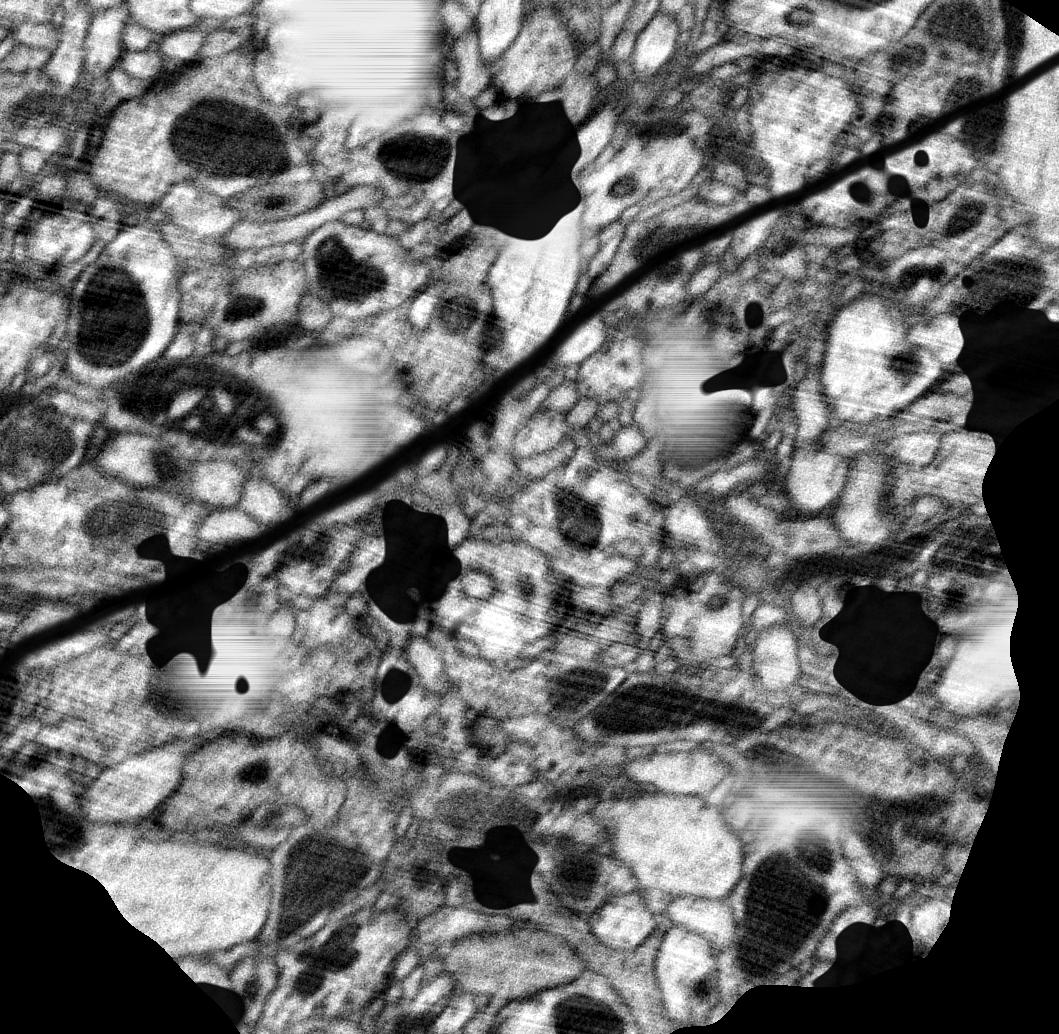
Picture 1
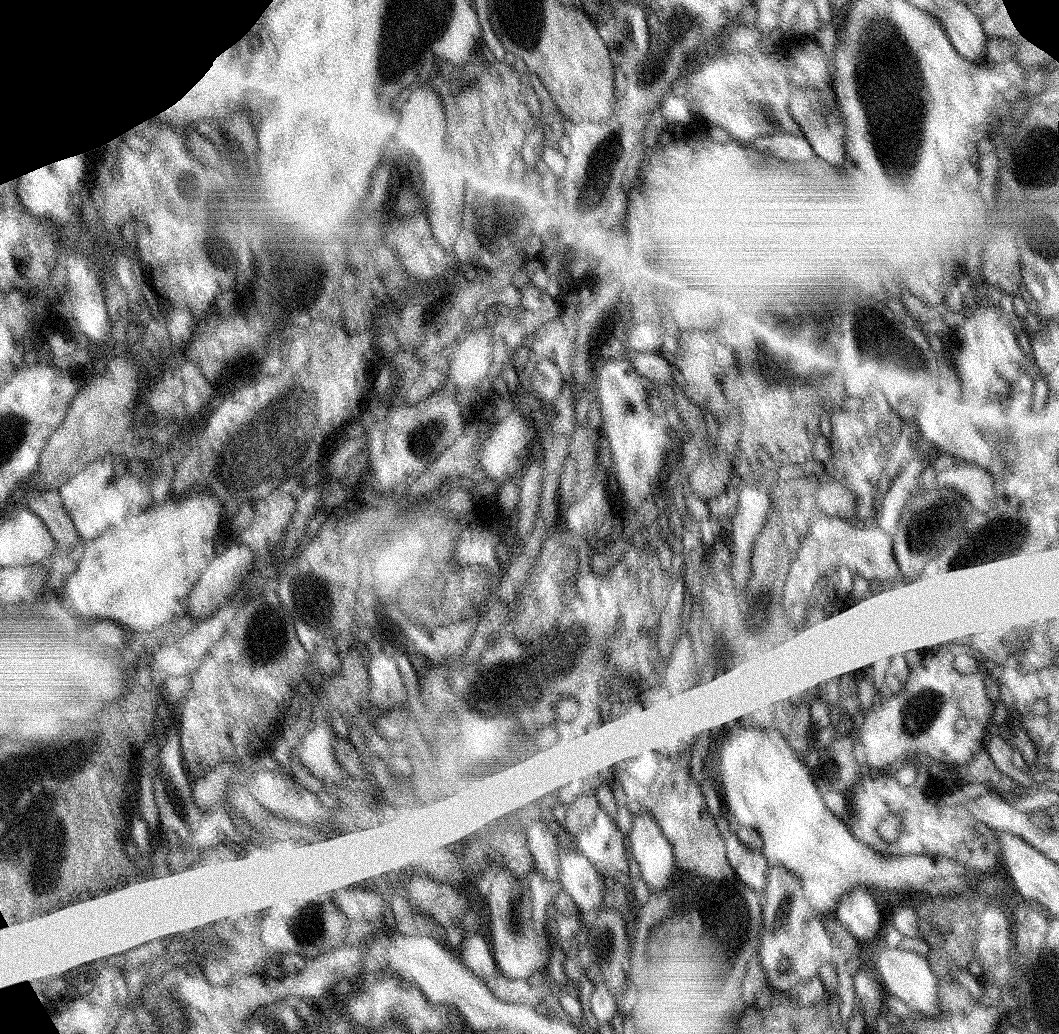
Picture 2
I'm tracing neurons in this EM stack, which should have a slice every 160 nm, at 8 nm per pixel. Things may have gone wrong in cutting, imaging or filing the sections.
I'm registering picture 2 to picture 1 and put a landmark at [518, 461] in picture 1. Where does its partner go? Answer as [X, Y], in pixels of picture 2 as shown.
[548, 653]

